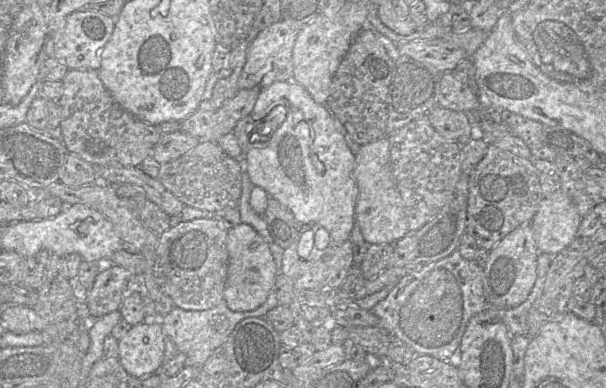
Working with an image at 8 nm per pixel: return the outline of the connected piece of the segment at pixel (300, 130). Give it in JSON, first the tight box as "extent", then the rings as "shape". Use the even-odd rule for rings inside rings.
{"extent":[245,79,359,243],"shape":[[[292,79],[273,82],[261,88],[250,116],[256,127],[249,139],[245,160],[246,172],[253,185],[261,187],[269,197],[286,206],[302,225],[324,227],[329,232],[331,240],[337,243],[350,239],[359,195],[358,185],[354,179],[356,156],[347,146],[343,135],[335,128],[334,121],[325,107],[316,103],[307,90]],[[279,105],[283,105],[286,109],[285,120],[270,134],[267,141],[253,142],[263,137],[262,124],[269,112]]]}

